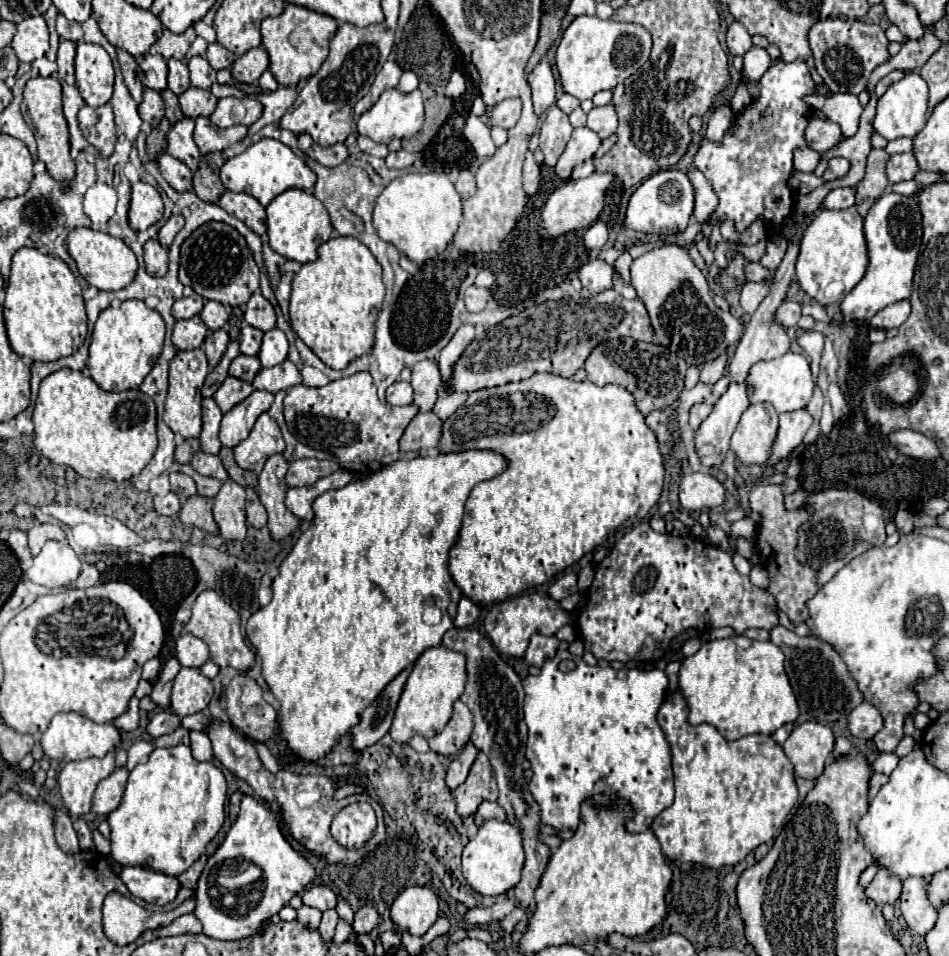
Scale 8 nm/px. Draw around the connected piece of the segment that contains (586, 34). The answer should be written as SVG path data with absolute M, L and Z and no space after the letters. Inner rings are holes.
M578 16L566 28L560 46L556 50L556 68L564 92L578 100L592 98L600 90L614 90L636 70L640 70L652 50L652 34L638 24L602 20L598 16Z

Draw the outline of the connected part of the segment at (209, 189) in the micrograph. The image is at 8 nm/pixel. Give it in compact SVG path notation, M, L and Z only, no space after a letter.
M224 152L204 154L200 168L194 172L194 192L200 200L208 204L218 204L220 196L226 192L224 184L220 182L220 168L228 156Z

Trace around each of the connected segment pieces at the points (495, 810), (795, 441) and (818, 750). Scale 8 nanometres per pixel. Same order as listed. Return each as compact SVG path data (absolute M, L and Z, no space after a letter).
M484 800L484 802L478 806L474 818L476 818L476 824L482 826L482 822L492 820L492 818L496 818L496 820L506 820L506 814L504 814L504 810L502 810L496 802L488 802L488 800Z
M806 410L780 414L780 428L770 450L770 458L766 460L766 466L776 466L778 462L786 460L792 454L792 450L802 444L810 424L812 416Z
M804 722L794 728L790 738L782 744L784 754L794 764L794 772L806 780L822 776L826 760L834 750L834 734L828 726L818 722Z

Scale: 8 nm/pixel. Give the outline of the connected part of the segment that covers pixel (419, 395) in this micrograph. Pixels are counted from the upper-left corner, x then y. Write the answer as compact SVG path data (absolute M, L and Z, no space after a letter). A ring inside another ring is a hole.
M422 360L412 368L412 388L414 388L414 404L420 408L420 412L432 410L436 402L436 392L442 384L438 362Z

